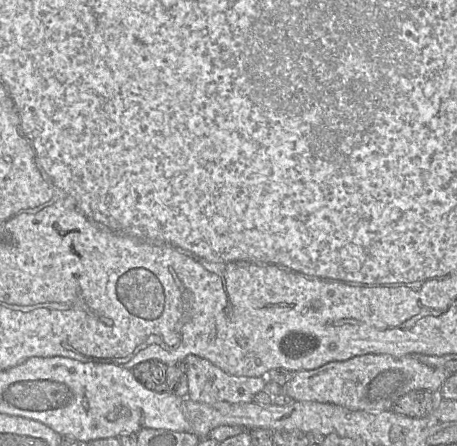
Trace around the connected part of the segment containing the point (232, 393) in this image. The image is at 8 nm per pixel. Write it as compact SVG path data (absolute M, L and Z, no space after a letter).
M188 355L183 362L188 380L187 398L195 402L251 403L267 382L265 377L229 375L196 355Z

